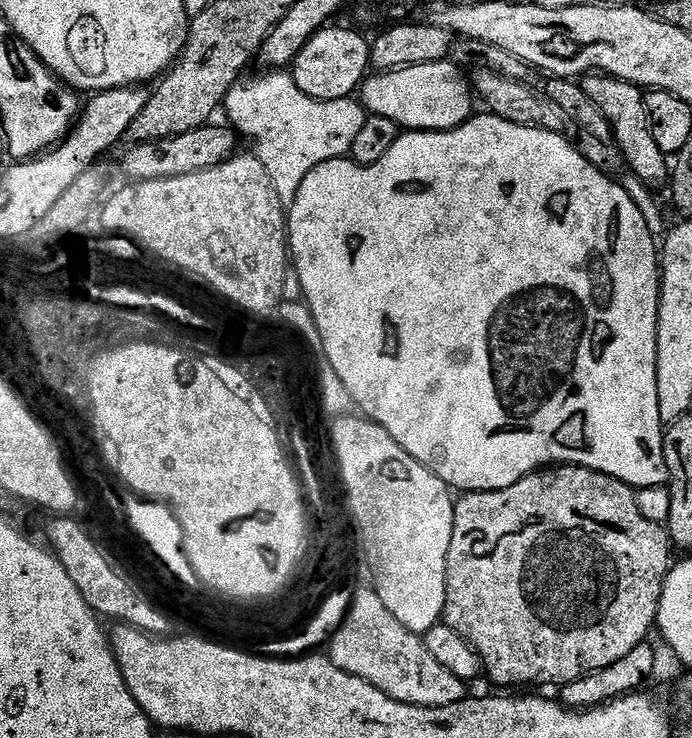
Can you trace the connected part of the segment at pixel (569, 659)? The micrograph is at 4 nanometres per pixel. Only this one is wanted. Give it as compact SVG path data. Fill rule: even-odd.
M566 464L566 465L563 465L563 466L549 466L549 467L547 467L547 468L545 468L545 469L543 469L543 470L541 470L541 471L538 471L538 472L531 472L531 473L530 473L530 474L529 474L529 476L524 476L524 477L523 477L523 478L522 478L522 479L521 479L521 480L519 480L519 481L518 481L518 482L514 482L514 486L506 486L506 487L505 487L505 488L503 488L503 489L502 489L502 490L494 490L494 491L493 491L493 492L466 492L466 493L463 493L463 495L461 495L461 496L460 496L460 497L459 497L459 499L457 499L457 500L456 500L456 501L455 501L455 505L456 505L456 509L455 509L455 510L454 510L454 534L453 534L453 535L452 535L452 537L451 537L451 538L450 538L450 550L449 550L449 551L448 551L448 577L447 577L447 578L446 578L446 606L445 606L445 607L444 607L444 614L443 614L443 617L442 617L442 620L443 620L443 623L446 623L446 624L448 624L448 625L449 625L449 626L450 626L450 630L458 630L458 634L462 634L462 638L466 638L466 642L470 642L470 646L471 646L471 647L472 647L472 649L474 649L474 651L475 651L475 652L476 652L476 653L477 653L477 654L479 654L479 656L480 656L480 663L481 663L481 665L482 665L482 668L483 668L483 671L484 671L484 672L485 672L485 673L486 673L486 676L489 676L489 678L490 678L490 679L492 679L492 680L493 680L493 682L494 682L494 683L496 683L496 684L497 684L497 686L498 686L498 687L500 687L500 688L497 688L497 689L500 689L500 690L520 690L520 689L523 689L523 688L520 688L520 687L522 687L522 686L523 686L523 684L556 684L556 685L555 685L555 686L563 686L563 685L565 685L565 684L569 684L569 683L570 683L570 682L574 682L574 681L575 681L575 680L577 680L577 679L578 679L578 678L582 678L582 677L583 677L583 676L585 676L585 675L586 675L586 674L590 674L590 673L591 673L591 672L593 672L593 671L594 671L594 670L602 670L602 666L610 666L610 665L611 665L611 664L613 664L613 662L618 662L618 658L622 658L622 657L624 657L624 656L625 656L625 655L626 655L626 654L630 654L630 650L634 650L634 646L638 646L638 645L639 645L639 644L643 644L643 643L645 643L645 641L647 641L647 640L648 640L648 639L649 639L649 637L648 637L648 631L650 631L650 630L651 630L651 631L653 631L653 628L654 628L654 625L655 625L655 623L656 623L656 615L657 615L657 614L658 614L658 610L659 610L659 609L660 609L660 599L661 599L661 598L662 598L662 590L663 590L663 589L664 589L664 583L665 583L665 582L666 582L666 578L667 578L667 577L668 577L668 570L669 570L669 568L671 568L671 567L672 567L672 565L673 565L673 563L674 563L674 555L673 555L673 556L672 556L672 552L673 552L673 553L674 553L674 548L673 548L673 545L672 545L672 544L671 544L671 543L670 543L670 537L669 537L669 535L668 535L668 533L667 533L667 531L666 531L666 528L665 528L665 525L663 525L663 524L655 524L655 523L654 523L654 522L649 522L649 520L648 520L648 519L646 519L646 518L642 518L642 513L641 513L641 512L640 512L640 511L638 511L638 502L637 502L637 501L636 501L636 489L635 489L635 488L632 488L632 487L631 487L631 486L629 486L629 485L628 485L628 484L627 484L627 483L626 483L626 482L622 482L622 481L621 481L621 480L619 480L619 479L618 479L618 478L614 478L614 477L613 477L613 476L607 476L607 475L606 475L606 474L602 474L602 473L601 473L601 472L592 472L592 471L591 471L591 470L590 470L590 469L588 469L588 468L579 468L579 467L578 467L578 465L576 465L576 464Z

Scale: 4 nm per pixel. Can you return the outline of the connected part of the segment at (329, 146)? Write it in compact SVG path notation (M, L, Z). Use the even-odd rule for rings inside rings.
M272 70L267 74L261 80L241 79L228 91L222 108L225 113L228 111L227 123L241 137L249 136L256 143L254 154L266 166L274 191L287 210L298 194L298 186L302 186L302 178L314 166L331 164L351 153L354 138L362 131L366 109L356 98L310 98L310 94L298 90L291 71Z

